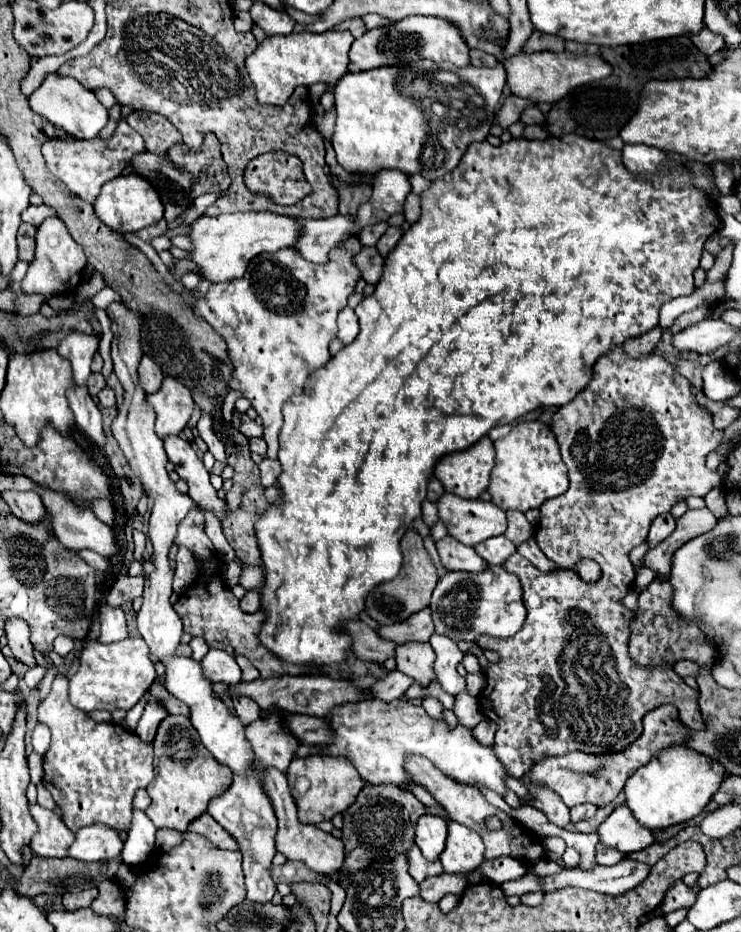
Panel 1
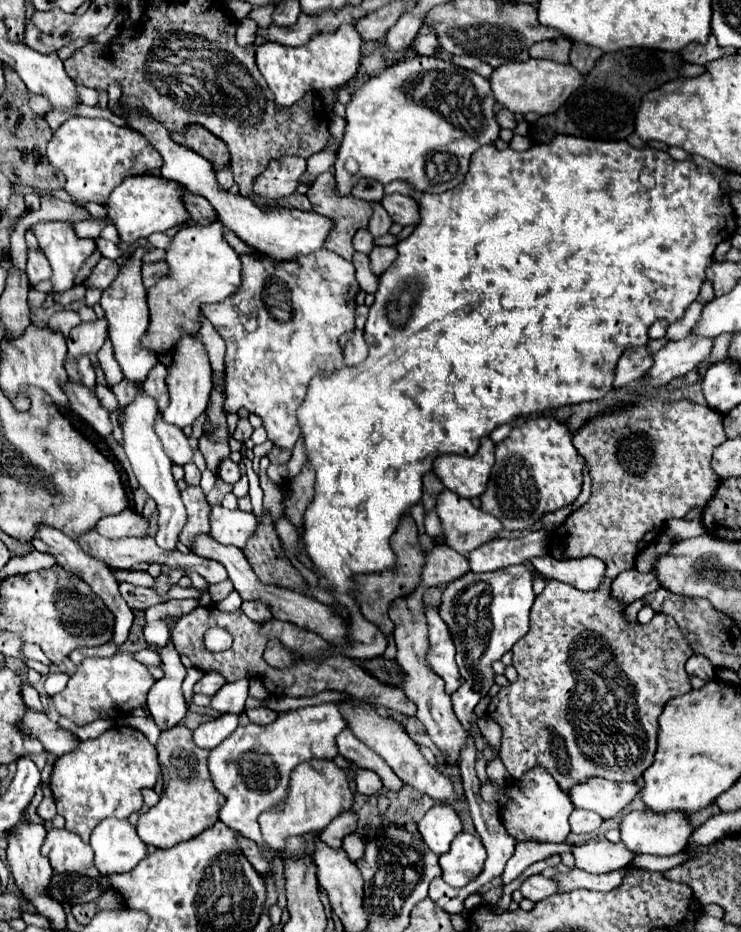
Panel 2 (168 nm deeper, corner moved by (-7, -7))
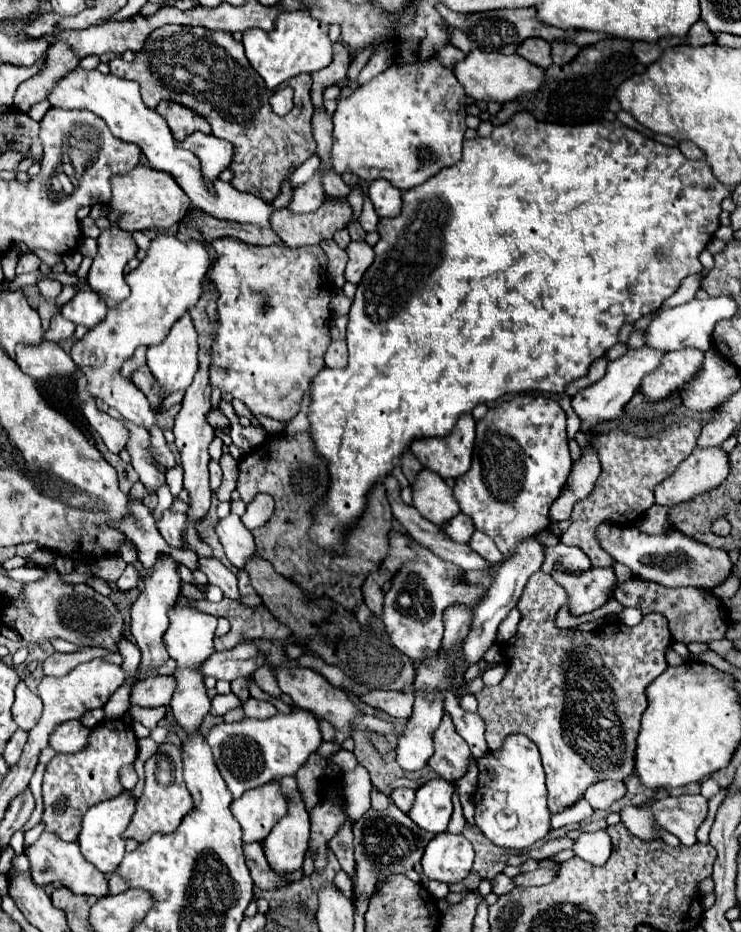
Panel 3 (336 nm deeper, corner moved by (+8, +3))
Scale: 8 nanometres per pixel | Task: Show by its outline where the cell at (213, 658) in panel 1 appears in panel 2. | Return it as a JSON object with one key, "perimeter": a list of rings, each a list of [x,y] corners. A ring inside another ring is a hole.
{"perimeter":[[[208,672],[208,674],[204,674],[204,676],[196,682],[194,694],[208,694],[208,696],[214,696],[224,684],[226,684],[226,680],[224,680],[218,672]]]}

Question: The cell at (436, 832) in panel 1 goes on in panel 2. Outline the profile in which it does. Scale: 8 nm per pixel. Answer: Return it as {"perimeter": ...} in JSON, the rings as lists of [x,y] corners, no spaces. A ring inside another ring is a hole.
{"perimeter":[[[436,804],[418,822],[418,832],[422,834],[424,842],[436,854],[444,854],[444,852],[448,852],[454,836],[462,832],[462,822],[460,822],[460,816],[456,814],[454,806]]]}

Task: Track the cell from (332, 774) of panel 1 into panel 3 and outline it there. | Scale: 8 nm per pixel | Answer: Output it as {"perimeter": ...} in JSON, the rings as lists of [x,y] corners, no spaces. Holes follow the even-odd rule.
{"perimeter":[[[279,778],[245,792],[231,804],[231,812],[243,830],[243,842],[263,842],[271,828],[287,814],[287,808],[289,800],[281,790]]]}

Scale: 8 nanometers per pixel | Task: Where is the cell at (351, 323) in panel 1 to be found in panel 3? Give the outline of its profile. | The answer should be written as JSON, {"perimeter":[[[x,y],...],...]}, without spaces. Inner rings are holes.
{"perimeter":[[[333,340],[325,354],[325,364],[329,368],[343,368],[347,366],[347,344],[345,340]]]}

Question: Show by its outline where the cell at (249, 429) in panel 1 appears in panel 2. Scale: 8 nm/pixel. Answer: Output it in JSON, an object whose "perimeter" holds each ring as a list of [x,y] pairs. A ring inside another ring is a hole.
{"perimeter":[[[240,418],[240,420],[238,420],[238,426],[236,426],[234,434],[232,434],[232,438],[244,442],[244,440],[248,440],[250,436],[252,436],[252,426],[250,426],[248,418]]]}

